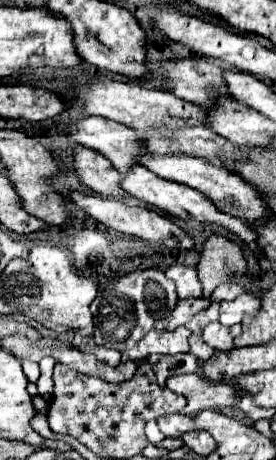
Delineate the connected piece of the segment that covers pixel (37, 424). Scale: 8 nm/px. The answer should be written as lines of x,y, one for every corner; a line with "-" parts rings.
38,412
34,418
31,420
32,428
39,433
44,439
58,440
59,437
51,432
49,425
47,423
46,417

